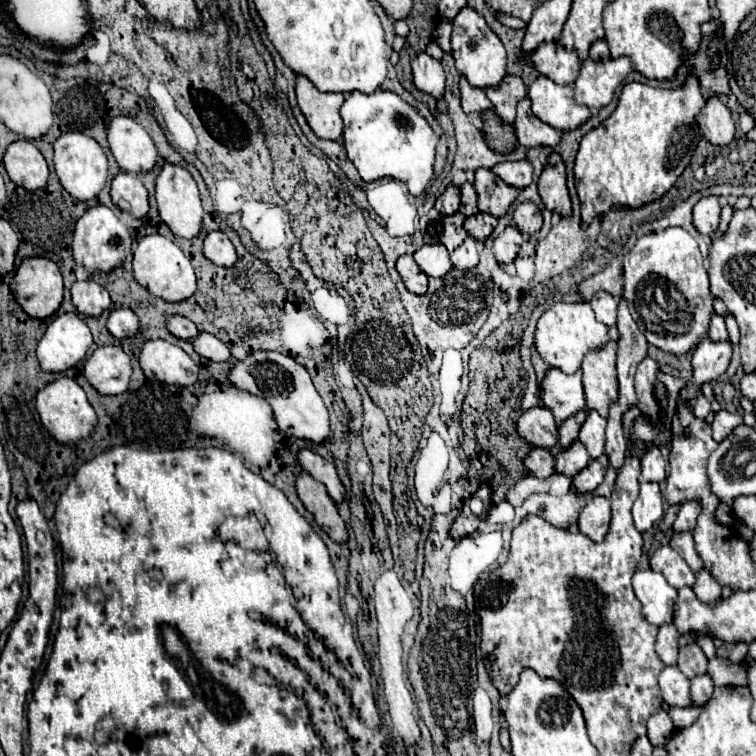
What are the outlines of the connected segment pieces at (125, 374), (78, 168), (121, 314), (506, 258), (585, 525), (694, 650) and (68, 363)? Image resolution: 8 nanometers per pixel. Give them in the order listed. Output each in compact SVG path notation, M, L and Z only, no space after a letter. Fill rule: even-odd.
M98 346L86 360L84 376L100 394L122 394L132 376L130 358L120 346Z
M66 132L54 144L54 168L64 186L64 190L76 200L92 200L106 184L108 176L108 158L102 146L80 132Z
M116 308L108 316L108 330L116 338L130 338L138 332L138 316L130 308Z
M506 226L506 230L494 240L492 246L492 254L498 262L510 264L518 252L520 252L520 244L522 244L522 234L516 226Z
M594 496L590 504L586 504L580 512L580 532L590 536L596 542L602 542L610 524L610 500L604 496Z
M688 644L684 648L680 648L680 658L678 658L678 668L688 676L700 676L706 672L708 668L708 658L704 656L702 648L698 644Z
M58 314L38 342L38 362L46 372L64 372L76 366L92 346L92 334L86 322L74 314Z

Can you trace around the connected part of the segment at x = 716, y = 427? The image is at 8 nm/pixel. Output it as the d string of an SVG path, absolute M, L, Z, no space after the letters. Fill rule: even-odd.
M720 410L716 416L714 416L714 422L712 422L712 436L716 442L722 442L728 432L732 432L732 428L740 426L742 424L742 416L738 412L728 412L728 410Z

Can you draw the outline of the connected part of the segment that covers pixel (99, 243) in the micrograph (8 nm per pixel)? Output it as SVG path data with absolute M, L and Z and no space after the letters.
M92 206L76 222L74 240L72 240L72 254L74 254L74 260L88 270L110 272L118 264L122 264L124 258L130 254L130 244L132 244L132 236L128 232L128 228L118 220L118 216L106 206Z

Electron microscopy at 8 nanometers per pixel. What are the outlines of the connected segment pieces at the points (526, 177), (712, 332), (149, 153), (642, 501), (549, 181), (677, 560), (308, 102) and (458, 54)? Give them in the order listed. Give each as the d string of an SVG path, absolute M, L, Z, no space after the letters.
M528 160L518 162L500 162L492 166L492 172L500 176L508 186L514 186L518 190L526 188L532 182L532 166Z
M714 316L712 322L710 322L710 330L708 330L708 338L712 342L722 342L722 340L728 340L728 332L726 332L726 324L724 324L724 318L722 316Z
M116 116L108 126L108 142L118 166L126 172L142 174L156 166L158 150L150 134L132 118Z
M644 482L640 486L640 498L634 502L632 514L634 514L634 524L640 532L654 528L662 520L664 502L662 502L662 494L660 494L658 484Z
M552 152L548 156L548 164L544 166L540 180L538 180L538 194L544 202L544 206L552 212L558 212L560 216L570 216L570 196L566 188L566 170L560 154Z
M668 544L660 546L652 558L650 558L650 568L654 572L664 574L664 578L668 580L670 586L674 588L682 588L682 586L694 586L694 572L688 568L688 564L684 562L684 558L672 550Z
M298 76L296 96L300 110L318 138L338 140L342 136L340 106L344 102L344 94L320 92L306 76Z
M464 6L452 20L452 56L460 74L468 78L472 86L478 88L496 88L506 76L506 50L500 38L490 30L484 16L474 8Z

